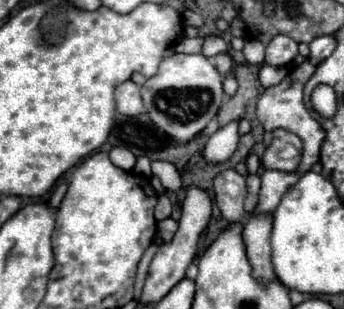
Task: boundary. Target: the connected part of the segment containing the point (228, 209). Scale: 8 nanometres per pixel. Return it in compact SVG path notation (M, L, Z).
M234 169L218 173L214 179L214 195L216 195L216 205L228 223L238 223L246 217L244 211L246 181L240 173L236 173Z

